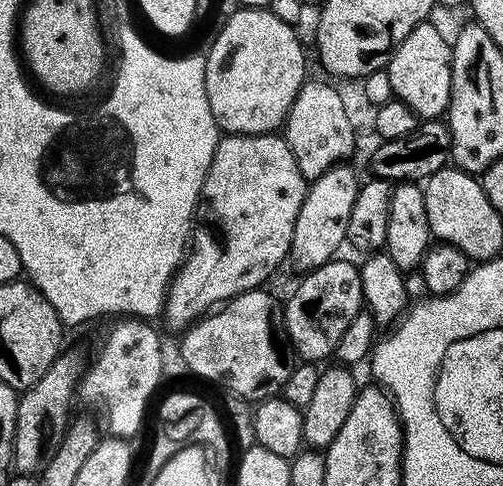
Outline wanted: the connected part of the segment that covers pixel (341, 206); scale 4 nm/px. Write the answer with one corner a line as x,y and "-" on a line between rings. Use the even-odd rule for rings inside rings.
346,163
334,165
324,171
324,175
309,182
300,215
296,215
296,231
292,231
289,256
289,260
294,261
295,267
301,271
309,271
335,260
339,256
338,248
347,244
348,219
352,216
352,203
356,203
360,184
360,177
348,166

